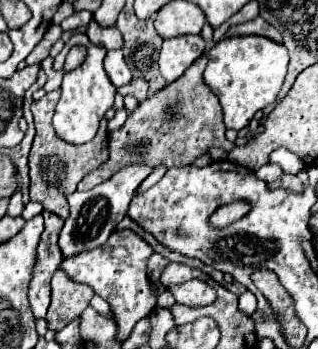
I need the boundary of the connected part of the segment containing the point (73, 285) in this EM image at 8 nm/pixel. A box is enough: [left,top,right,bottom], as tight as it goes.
[47,269,95,331]

